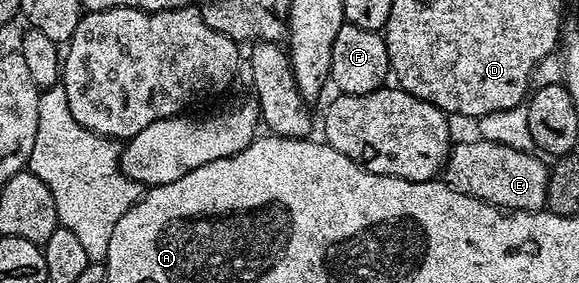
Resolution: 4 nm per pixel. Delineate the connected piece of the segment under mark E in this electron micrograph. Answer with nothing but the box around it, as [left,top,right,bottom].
[442,141,550,212]

